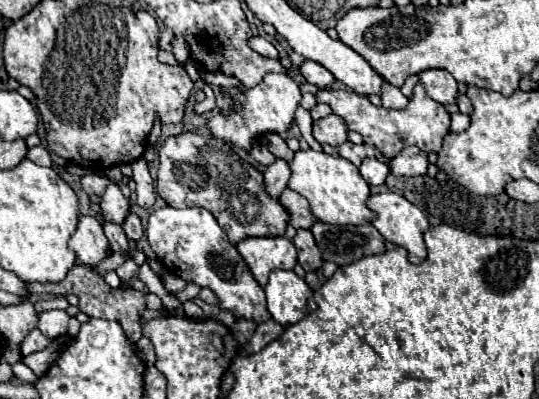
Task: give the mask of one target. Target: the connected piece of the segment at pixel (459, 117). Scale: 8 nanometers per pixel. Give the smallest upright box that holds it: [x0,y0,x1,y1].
[450,112,470,132]

